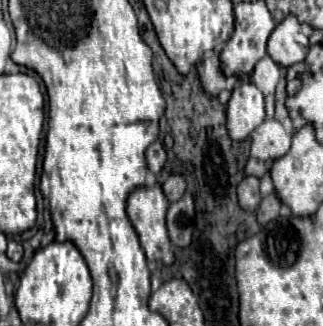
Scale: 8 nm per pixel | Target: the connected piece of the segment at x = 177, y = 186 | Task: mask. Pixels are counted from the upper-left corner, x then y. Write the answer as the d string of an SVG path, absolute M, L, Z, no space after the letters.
M172 174L172 176L162 184L162 188L164 188L166 198L168 198L170 202L176 202L176 200L180 200L180 198L184 196L184 192L186 192L186 180L184 180L182 174Z

